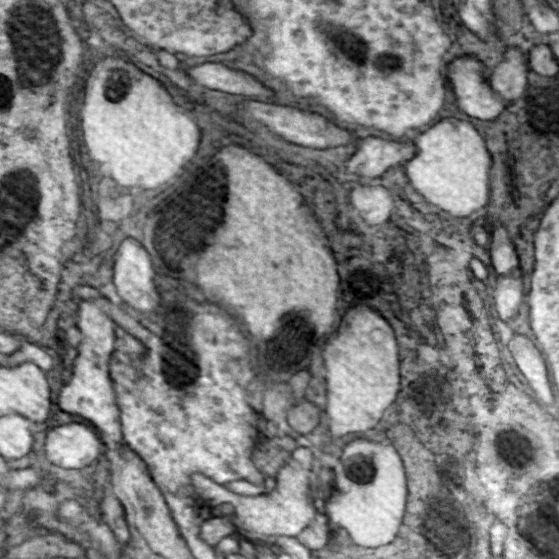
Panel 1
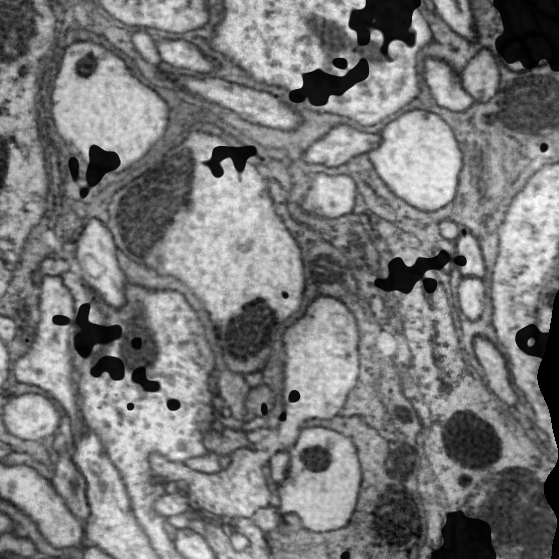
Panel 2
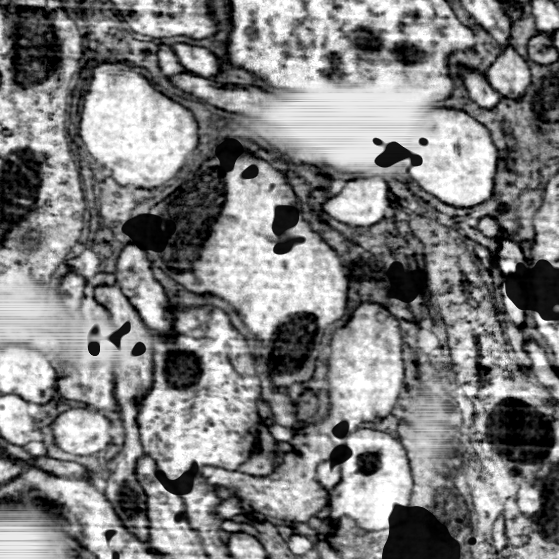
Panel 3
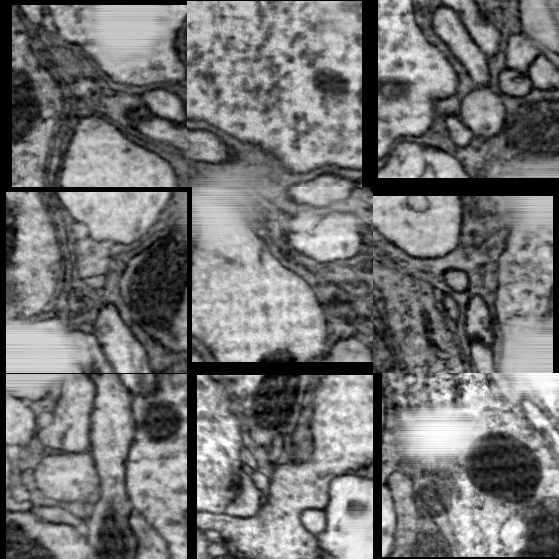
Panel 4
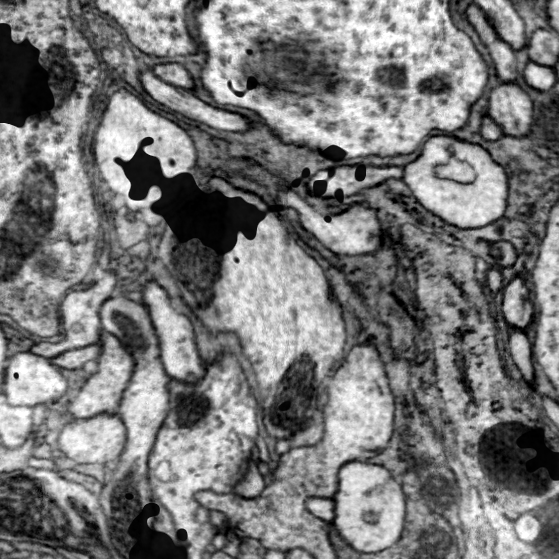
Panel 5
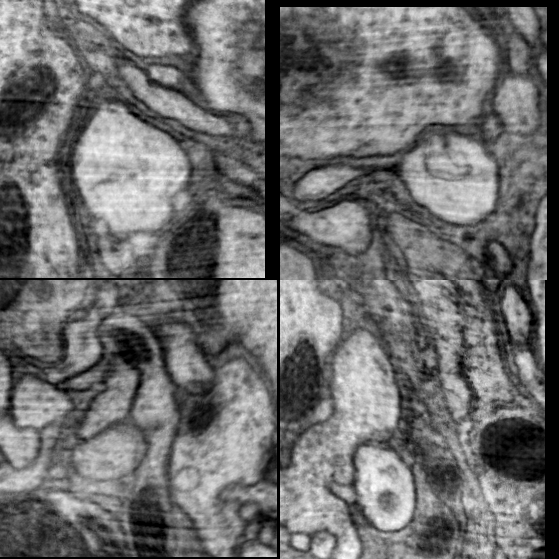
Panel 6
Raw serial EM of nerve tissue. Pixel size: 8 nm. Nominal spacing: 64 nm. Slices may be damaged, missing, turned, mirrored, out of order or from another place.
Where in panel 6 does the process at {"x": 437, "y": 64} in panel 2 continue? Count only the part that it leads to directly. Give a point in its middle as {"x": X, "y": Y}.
{"x": 492, "y": 127}

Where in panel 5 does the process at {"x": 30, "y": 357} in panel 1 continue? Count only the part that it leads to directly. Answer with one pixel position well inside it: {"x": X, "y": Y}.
{"x": 72, "y": 360}

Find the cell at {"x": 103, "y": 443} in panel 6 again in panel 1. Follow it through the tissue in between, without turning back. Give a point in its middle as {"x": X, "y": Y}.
{"x": 73, "y": 447}

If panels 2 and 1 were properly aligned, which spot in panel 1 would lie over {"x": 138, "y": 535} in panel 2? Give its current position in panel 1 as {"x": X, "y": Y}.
{"x": 187, "y": 558}

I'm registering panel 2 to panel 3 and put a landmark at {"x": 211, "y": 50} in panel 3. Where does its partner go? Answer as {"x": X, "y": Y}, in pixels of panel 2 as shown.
{"x": 187, "y": 42}

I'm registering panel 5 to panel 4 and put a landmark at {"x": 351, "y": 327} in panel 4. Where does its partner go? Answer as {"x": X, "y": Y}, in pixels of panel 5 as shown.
{"x": 367, "y": 322}

